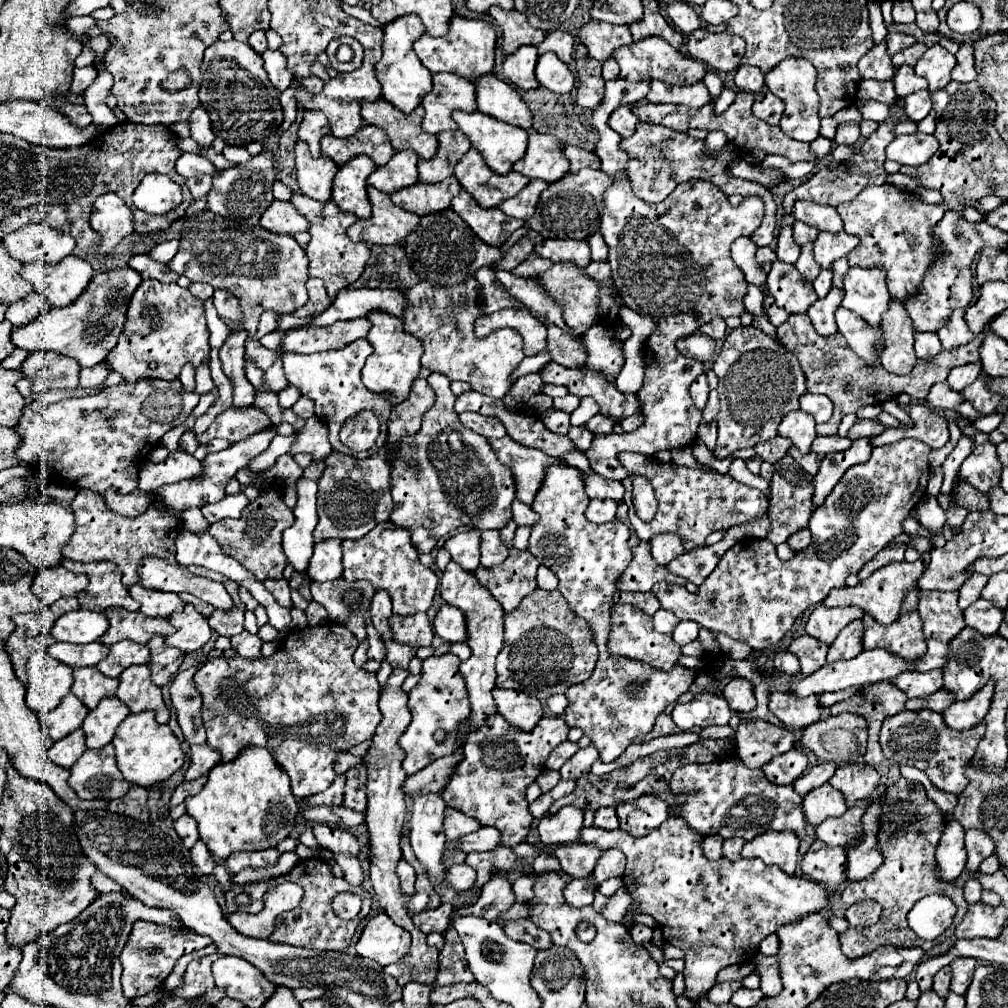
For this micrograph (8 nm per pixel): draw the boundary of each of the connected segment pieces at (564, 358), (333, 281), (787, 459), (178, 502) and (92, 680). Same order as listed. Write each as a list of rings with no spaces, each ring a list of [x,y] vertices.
[[[546,323],[546,327],[548,327],[548,341],[550,341],[548,347],[552,353],[552,359],[564,367],[584,367],[586,353],[580,347],[580,343],[572,335],[564,333],[554,325]]]
[[[294,193],[290,201],[310,221],[310,229],[308,231],[310,231],[312,239],[310,239],[310,243],[304,249],[308,259],[310,259],[310,265],[308,265],[310,277],[324,279],[324,287],[326,287],[330,299],[334,299],[340,289],[348,287],[350,283],[354,283],[360,277],[360,273],[362,273],[362,269],[364,269],[364,265],[366,265],[366,261],[370,257],[368,245],[354,243],[346,235],[346,229],[356,221],[356,217],[352,213],[340,211],[334,201],[320,203],[320,201],[314,201],[314,199],[310,199],[310,197],[302,195],[302,193]]]
[[[784,455],[774,463],[774,477],[770,481],[770,509],[768,519],[772,521],[772,529],[768,531],[768,541],[774,545],[784,543],[794,531],[808,527],[808,519],[812,515],[812,475],[806,473],[790,455]]]
[[[268,427],[268,429],[264,429],[264,431],[256,433],[256,435],[240,441],[240,443],[234,443],[232,447],[228,447],[228,449],[224,449],[224,451],[210,453],[210,455],[204,459],[204,467],[206,467],[206,471],[204,471],[204,481],[194,483],[194,481],[186,479],[186,481],[180,481],[180,483],[162,485],[162,487],[156,491],[158,497],[160,497],[170,509],[174,509],[176,513],[182,513],[182,511],[192,509],[192,507],[202,507],[202,505],[220,501],[220,499],[226,495],[226,493],[224,493],[224,487],[226,487],[226,483],[234,477],[234,473],[236,473],[238,469],[246,467],[256,455],[260,455],[260,453],[270,445],[270,441],[272,441],[274,435],[276,435],[276,429],[274,429],[274,427]]]
[[[80,667],[74,669],[74,685],[72,693],[88,707],[94,709],[100,699],[114,697],[118,689],[118,679],[110,679],[100,673],[96,667]]]

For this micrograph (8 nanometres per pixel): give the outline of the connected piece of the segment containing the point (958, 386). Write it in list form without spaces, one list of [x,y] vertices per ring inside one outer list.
[[[970,363],[970,365],[964,365],[964,367],[956,367],[948,375],[948,385],[954,391],[962,391],[966,385],[970,385],[970,383],[974,383],[978,379],[980,371],[982,371],[980,363]]]

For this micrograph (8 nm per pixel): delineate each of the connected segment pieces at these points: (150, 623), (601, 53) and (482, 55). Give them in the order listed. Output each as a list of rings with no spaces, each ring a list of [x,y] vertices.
[[[108,607],[104,615],[110,621],[108,631],[100,637],[100,643],[114,645],[120,639],[130,639],[136,643],[146,643],[152,635],[172,635],[176,629],[164,617],[148,617],[140,611],[130,613],[120,607]]]
[[[588,21],[584,27],[578,29],[580,43],[588,47],[590,57],[604,61],[612,57],[612,51],[620,45],[630,45],[632,35],[628,31],[628,25],[608,25],[606,21]]]
[[[458,15],[452,17],[448,25],[448,33],[444,37],[428,37],[428,33],[424,33],[414,41],[416,55],[420,57],[422,65],[428,67],[432,73],[448,71],[448,73],[466,77],[470,81],[484,73],[492,73],[494,47],[496,47],[496,31],[492,23],[484,19],[464,19]]]

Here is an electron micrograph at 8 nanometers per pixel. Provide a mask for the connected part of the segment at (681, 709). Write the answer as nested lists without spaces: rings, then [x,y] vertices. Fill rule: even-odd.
[[[710,689],[698,691],[690,703],[678,703],[672,709],[674,723],[688,731],[692,727],[708,727],[708,725],[728,725],[732,711],[722,695],[712,693]]]

